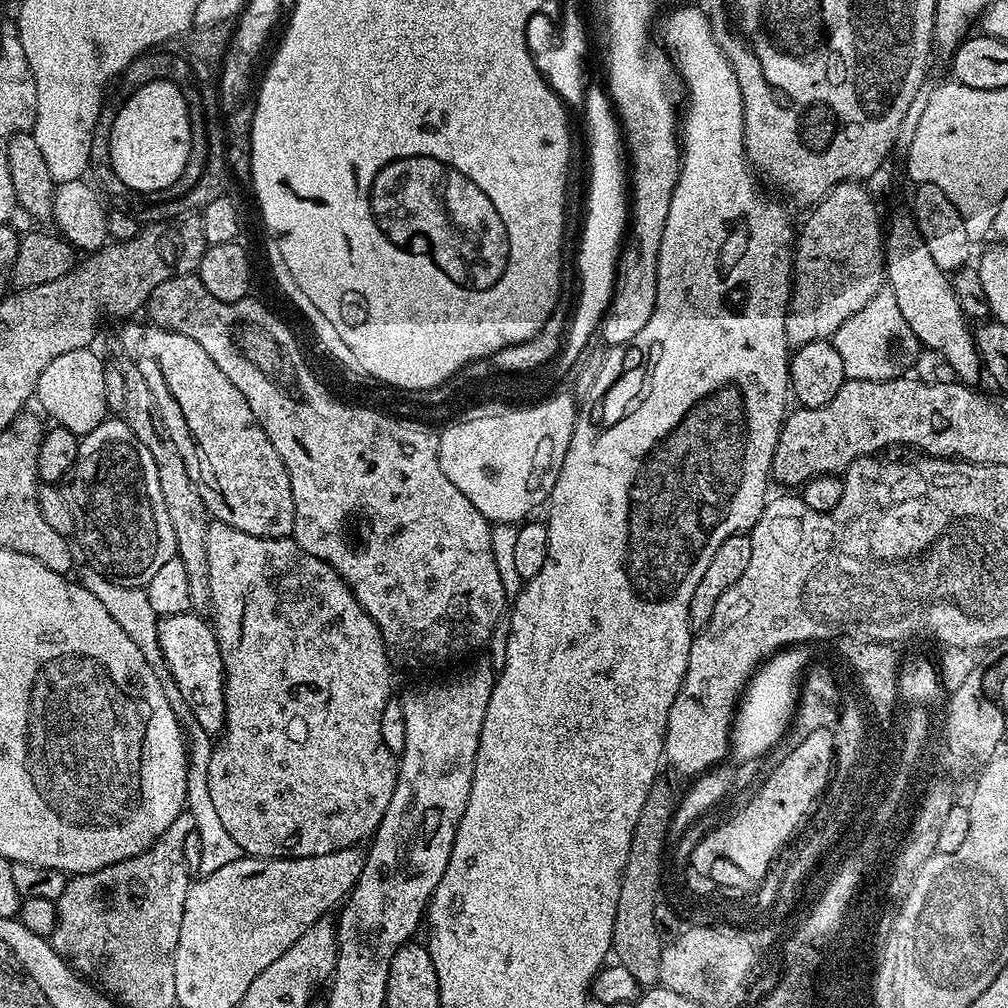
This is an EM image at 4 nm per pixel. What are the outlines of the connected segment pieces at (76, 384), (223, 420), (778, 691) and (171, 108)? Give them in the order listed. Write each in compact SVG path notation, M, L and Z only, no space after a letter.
M87 347L70 350L70 354L58 354L58 358L42 370L34 393L35 403L44 407L43 415L78 437L85 436L110 416L106 406L106 364L92 351Z
M148 326L144 329L142 344L135 358L142 378L150 385L150 394L158 402L162 422L178 446L185 463L190 482L201 496L209 513L219 523L228 524L234 530L242 530L251 536L274 536L288 538L294 530L294 494L290 490L290 474L278 458L278 450L266 438L262 426L250 410L250 402L242 398L242 390L218 370L214 358L186 334L171 332L165 328Z
M785 648L765 660L748 682L732 722L730 756L733 761L758 761L785 735L796 714L801 681L810 667L810 650L792 652Z
M170 79L150 81L149 84L132 90L128 100L119 105L114 124L106 137L108 143L108 160L112 163L112 172L128 188L147 194L166 190L186 170L186 162L190 158L191 124L188 103L179 85Z

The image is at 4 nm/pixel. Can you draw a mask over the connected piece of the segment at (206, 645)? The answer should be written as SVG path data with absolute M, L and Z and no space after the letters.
M192 610L182 614L161 616L157 619L157 638L169 673L173 676L178 690L182 692L183 701L190 706L190 711L199 726L209 734L223 733L226 714L224 667L211 623L206 622L203 615Z

